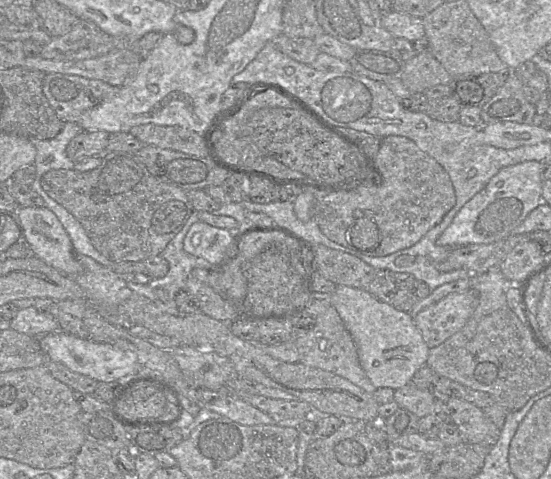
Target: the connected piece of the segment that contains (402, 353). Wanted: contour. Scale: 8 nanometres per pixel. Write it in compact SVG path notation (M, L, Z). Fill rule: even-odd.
M337 285L332 294L332 306L351 334L360 365L376 389L402 388L426 365L430 348L409 312L399 311L391 303L378 300L367 289L344 285Z

